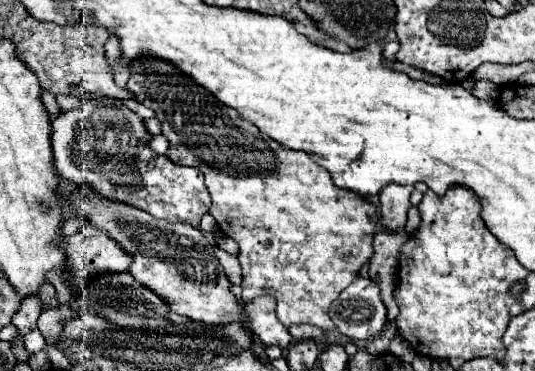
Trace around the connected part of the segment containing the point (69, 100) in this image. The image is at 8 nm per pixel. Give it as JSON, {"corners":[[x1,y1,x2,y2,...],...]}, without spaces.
{"corners":[[58,95,56,101,58,101,58,107,62,111,74,111,78,107,84,107,84,99,74,97,74,95]]}

